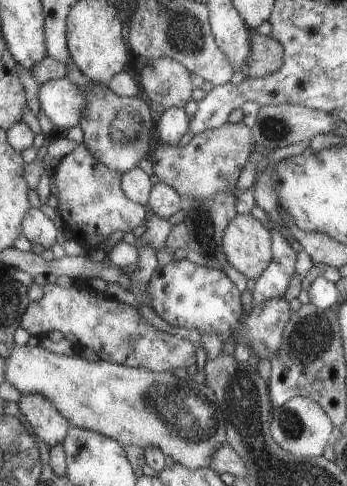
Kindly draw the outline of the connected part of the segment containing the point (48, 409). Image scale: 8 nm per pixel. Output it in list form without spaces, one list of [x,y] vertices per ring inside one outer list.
[[[20,395],[19,412],[25,417],[30,431],[49,447],[63,443],[70,424],[56,407],[41,395]]]

